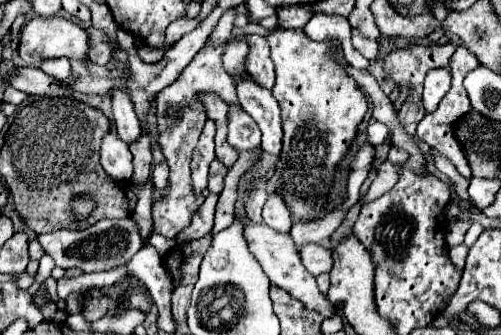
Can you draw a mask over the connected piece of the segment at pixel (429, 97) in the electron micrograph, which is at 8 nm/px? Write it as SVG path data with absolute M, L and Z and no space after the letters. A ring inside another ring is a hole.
M432 69L424 81L424 109L426 113L434 113L438 103L450 89L450 71L448 69Z

